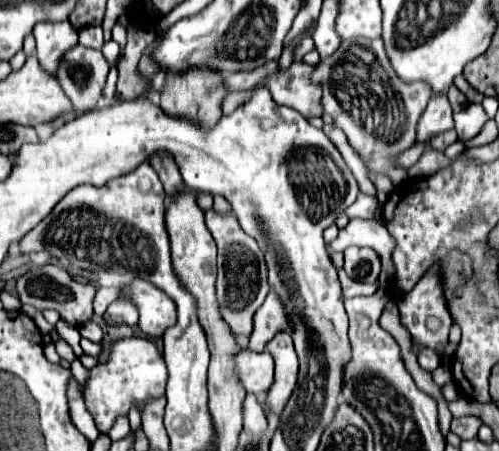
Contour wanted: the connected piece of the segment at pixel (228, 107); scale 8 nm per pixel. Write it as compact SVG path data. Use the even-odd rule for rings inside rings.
M247 90L247 92L231 92L231 94L223 100L223 106L221 106L221 108L223 108L223 110L221 110L223 116L231 114L239 104L243 104L243 102L249 98L249 94L251 94L249 90Z

